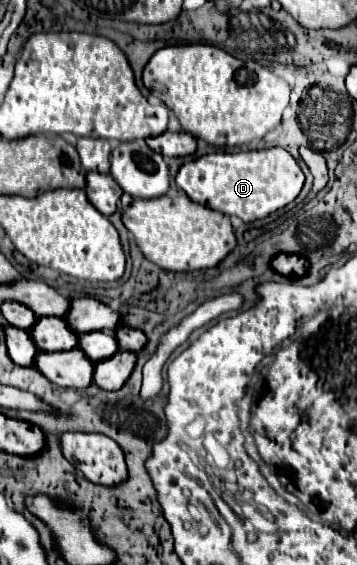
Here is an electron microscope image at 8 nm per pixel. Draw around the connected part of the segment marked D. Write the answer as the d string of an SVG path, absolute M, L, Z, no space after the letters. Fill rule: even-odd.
M272 147L246 153L212 153L192 159L180 167L176 183L194 203L226 215L236 215L250 223L292 203L304 185L304 173L286 149Z

